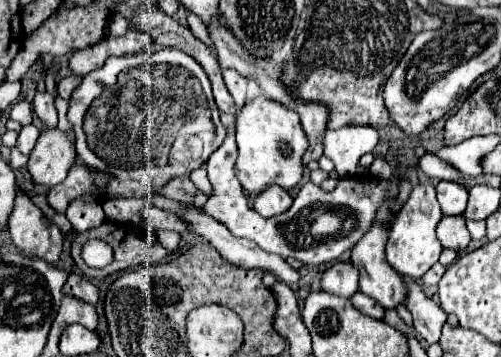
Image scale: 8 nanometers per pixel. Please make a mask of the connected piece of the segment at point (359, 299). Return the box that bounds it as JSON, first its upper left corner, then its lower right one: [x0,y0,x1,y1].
[352,292,386,320]

